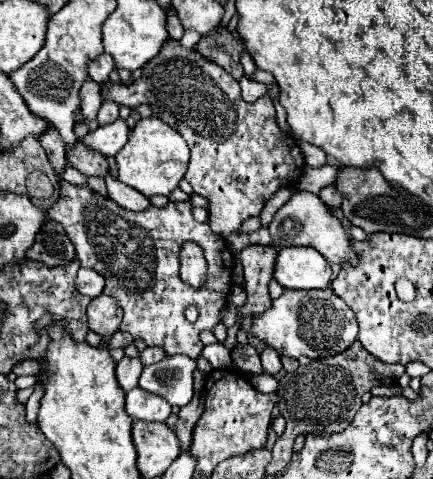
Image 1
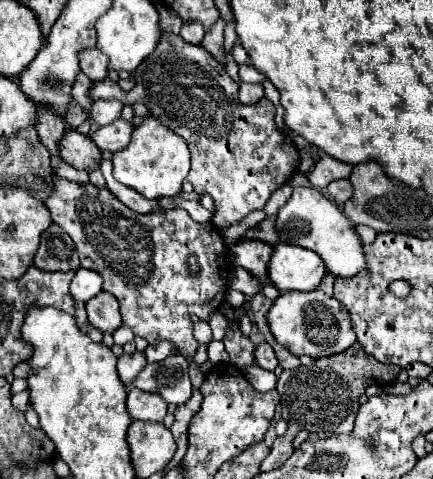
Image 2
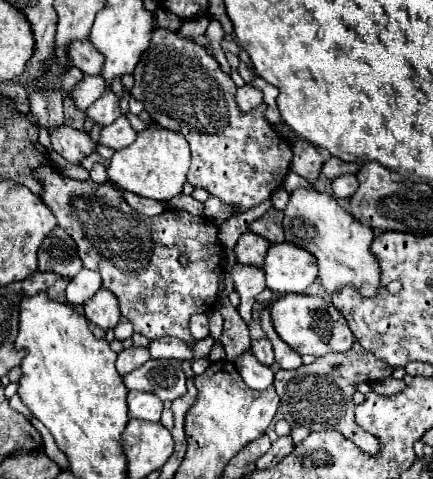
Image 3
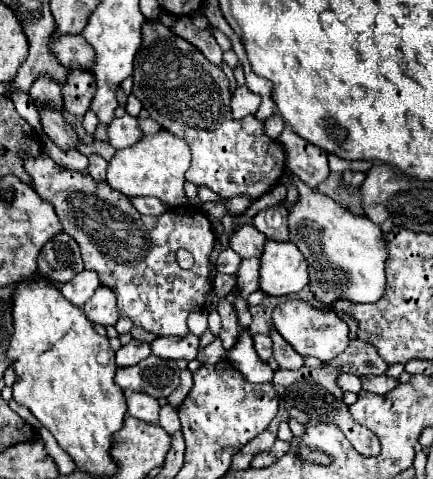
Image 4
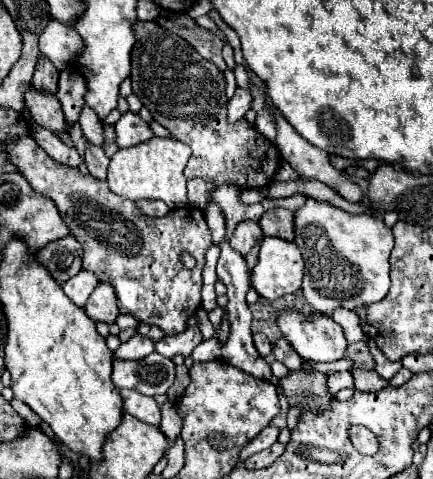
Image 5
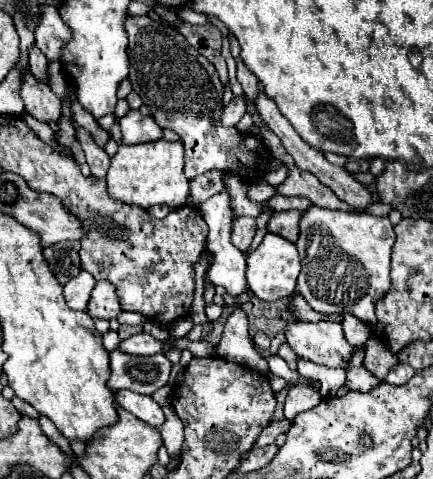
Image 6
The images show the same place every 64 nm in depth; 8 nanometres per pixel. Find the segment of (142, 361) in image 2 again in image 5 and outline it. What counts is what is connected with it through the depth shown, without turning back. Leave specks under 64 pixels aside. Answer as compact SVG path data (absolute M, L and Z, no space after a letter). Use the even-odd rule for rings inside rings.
M136 334L128 342L120 344L120 348L114 352L114 356L122 358L122 360L140 360L152 352L154 352L154 340L150 340L142 334Z

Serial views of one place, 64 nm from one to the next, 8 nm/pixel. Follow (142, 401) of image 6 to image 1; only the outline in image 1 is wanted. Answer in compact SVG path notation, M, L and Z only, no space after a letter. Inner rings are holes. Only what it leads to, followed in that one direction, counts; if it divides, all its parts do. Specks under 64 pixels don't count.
M132 388L126 394L126 412L134 420L166 422L166 418L170 416L170 404L162 396L144 392L142 388Z

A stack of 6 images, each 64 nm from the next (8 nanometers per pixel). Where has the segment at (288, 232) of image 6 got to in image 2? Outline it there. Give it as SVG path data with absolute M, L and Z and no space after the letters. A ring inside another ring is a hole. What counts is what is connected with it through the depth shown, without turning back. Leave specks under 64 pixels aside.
M266 216L260 224L256 224L254 228L248 228L244 238L246 240L256 238L256 240L262 240L262 242L268 242L268 244L274 246L280 240L278 230L276 230L276 216Z

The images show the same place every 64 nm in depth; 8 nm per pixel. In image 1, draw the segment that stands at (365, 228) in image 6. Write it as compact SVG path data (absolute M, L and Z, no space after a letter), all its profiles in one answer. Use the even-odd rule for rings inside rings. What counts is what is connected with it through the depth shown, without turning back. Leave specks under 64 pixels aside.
M296 190L292 198L274 214L268 228L274 246L312 246L328 260L328 264L350 264L350 266L358 264L358 256L352 248L352 240L348 238L342 226L342 220L316 194Z

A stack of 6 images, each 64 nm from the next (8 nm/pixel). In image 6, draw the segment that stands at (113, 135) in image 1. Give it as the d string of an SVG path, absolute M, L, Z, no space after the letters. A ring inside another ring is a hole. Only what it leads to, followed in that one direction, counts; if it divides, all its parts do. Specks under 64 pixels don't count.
M130 110L120 120L120 128L124 144L142 144L162 138L162 128L154 122L152 116L140 114L140 110Z

